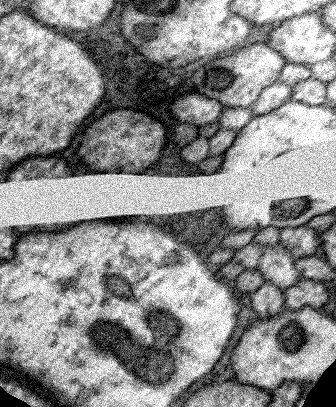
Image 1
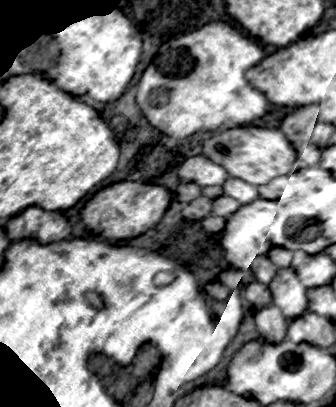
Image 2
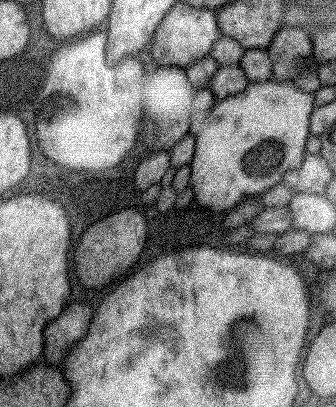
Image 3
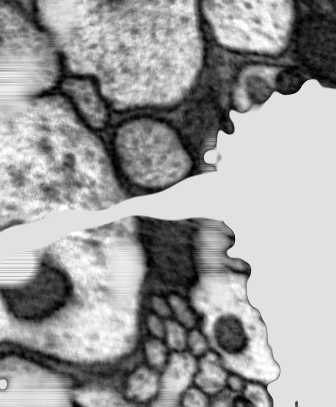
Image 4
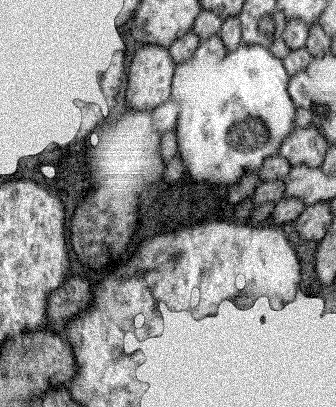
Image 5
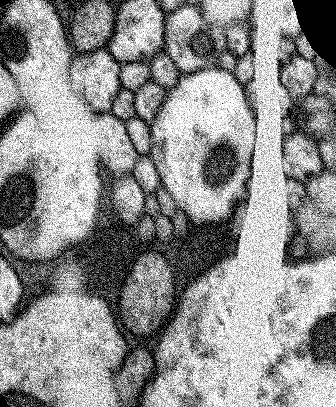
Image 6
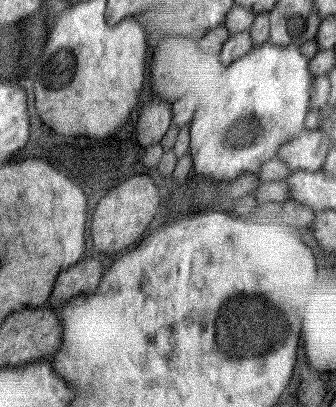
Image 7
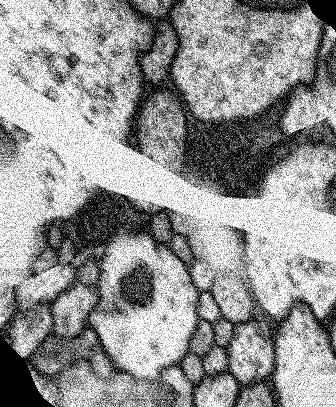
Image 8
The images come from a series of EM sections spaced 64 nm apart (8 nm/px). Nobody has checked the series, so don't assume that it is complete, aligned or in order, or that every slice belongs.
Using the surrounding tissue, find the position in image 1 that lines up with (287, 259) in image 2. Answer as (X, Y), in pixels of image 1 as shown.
(277, 237)

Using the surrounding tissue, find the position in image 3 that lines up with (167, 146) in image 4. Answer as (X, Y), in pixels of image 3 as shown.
(106, 230)

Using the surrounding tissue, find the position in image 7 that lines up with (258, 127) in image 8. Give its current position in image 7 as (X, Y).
(41, 151)

